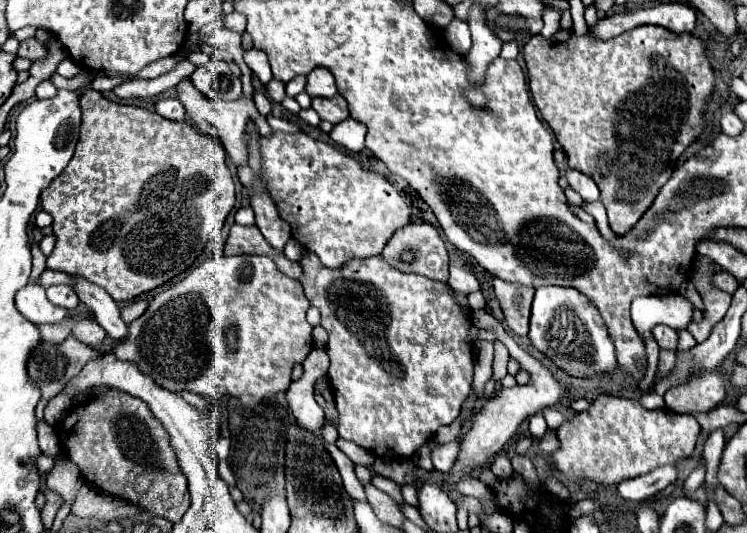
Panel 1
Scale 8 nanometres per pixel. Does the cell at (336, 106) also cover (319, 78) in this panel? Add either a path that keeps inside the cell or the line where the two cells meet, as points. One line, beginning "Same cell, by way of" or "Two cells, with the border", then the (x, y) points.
Two cells, with the border (312, 98), (331, 98), (337, 96), (338, 94)

